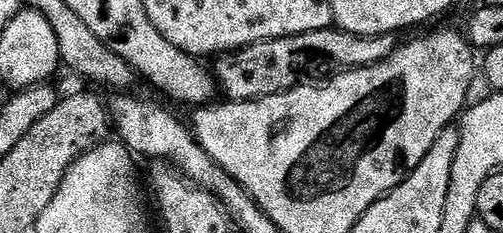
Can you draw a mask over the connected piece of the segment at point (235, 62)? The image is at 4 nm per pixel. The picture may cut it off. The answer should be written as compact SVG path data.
M325 27L319 31L253 43L233 53L223 54L213 60L212 78L217 90L221 94L223 91L227 100L263 99L269 95L279 95L282 91L291 91L311 81L329 80L344 71L371 67L387 59L399 45L397 34L364 37Z

